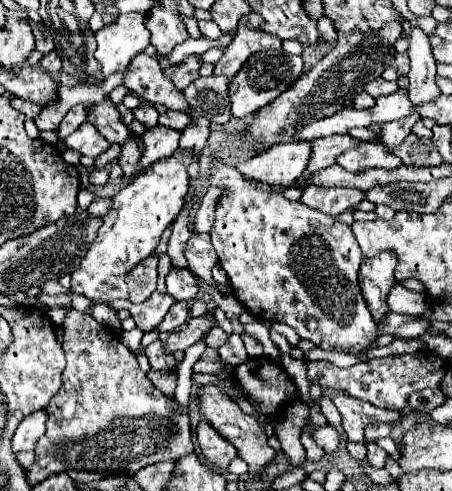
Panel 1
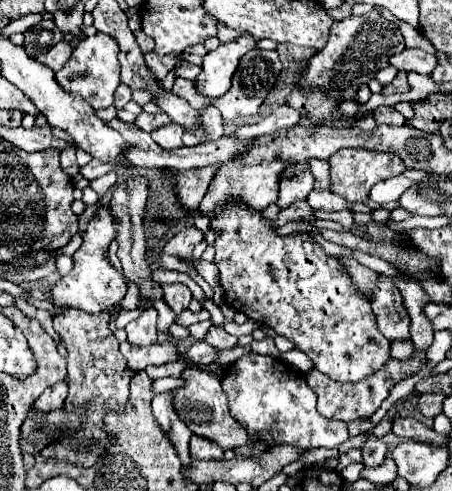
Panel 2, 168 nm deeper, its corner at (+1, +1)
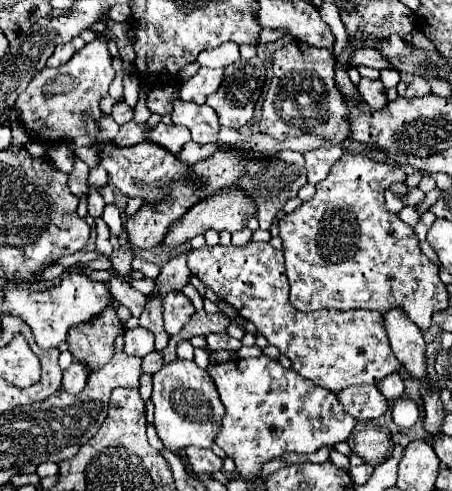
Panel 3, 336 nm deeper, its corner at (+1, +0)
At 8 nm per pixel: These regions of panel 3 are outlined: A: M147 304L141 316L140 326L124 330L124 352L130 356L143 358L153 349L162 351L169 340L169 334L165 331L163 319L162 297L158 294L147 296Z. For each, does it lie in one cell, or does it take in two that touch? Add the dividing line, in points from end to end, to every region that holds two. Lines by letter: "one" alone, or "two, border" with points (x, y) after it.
A: two, border (140, 326), (145, 327), (153, 336), (154, 348)

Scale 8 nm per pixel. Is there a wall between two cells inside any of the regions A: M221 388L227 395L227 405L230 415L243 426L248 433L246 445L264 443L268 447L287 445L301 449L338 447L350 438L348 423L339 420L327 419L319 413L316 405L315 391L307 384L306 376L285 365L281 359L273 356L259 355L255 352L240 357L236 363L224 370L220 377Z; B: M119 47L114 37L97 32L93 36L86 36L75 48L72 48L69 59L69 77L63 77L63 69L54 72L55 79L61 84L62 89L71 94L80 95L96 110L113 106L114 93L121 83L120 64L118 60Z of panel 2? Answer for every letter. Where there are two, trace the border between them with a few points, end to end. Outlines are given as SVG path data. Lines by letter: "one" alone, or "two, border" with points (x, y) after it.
A: one
B: one

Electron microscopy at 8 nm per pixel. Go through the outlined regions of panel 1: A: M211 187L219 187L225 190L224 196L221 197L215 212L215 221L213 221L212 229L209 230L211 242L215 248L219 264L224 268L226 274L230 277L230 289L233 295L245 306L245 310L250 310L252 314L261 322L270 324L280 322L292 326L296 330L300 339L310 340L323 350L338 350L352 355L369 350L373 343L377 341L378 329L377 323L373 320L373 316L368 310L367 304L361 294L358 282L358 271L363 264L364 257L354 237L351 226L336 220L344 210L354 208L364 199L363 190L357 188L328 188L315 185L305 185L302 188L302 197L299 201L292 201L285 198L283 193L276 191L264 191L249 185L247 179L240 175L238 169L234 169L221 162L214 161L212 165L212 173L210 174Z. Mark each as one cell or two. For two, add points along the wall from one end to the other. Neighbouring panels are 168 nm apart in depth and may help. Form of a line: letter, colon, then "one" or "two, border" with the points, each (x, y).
A: two, border (299, 201), (317, 209), (335, 218)

